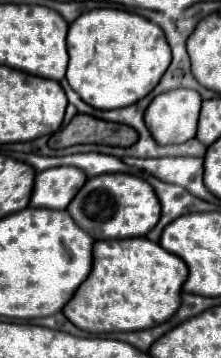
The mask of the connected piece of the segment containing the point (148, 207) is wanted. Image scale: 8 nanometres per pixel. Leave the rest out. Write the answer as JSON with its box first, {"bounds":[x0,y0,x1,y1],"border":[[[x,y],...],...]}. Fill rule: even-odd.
{"bounds":[67,174,161,240],"border":[[[99,174],[85,182],[85,186],[75,194],[67,212],[79,228],[83,228],[95,240],[107,238],[137,238],[145,236],[161,216],[161,206],[157,202],[154,189],[137,176],[131,174]]]}

